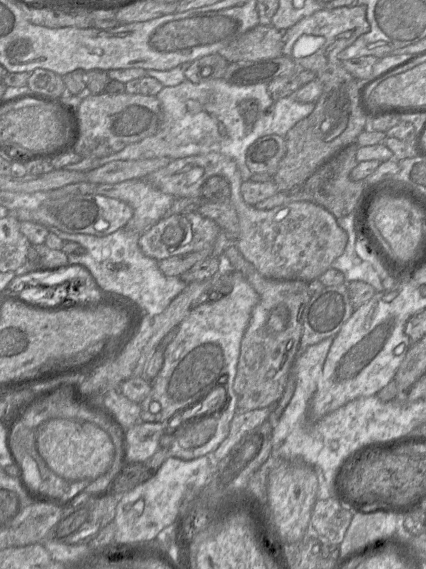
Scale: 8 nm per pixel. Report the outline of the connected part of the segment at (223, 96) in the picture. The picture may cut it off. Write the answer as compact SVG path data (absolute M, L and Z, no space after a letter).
M212 78L200 83L193 83L185 79L176 86L165 86L156 95L163 112L163 122L158 131L132 143L122 150L105 157L89 158L84 157L77 163L66 165L62 169L86 172L98 168L106 163L116 160L136 160L156 157L170 157L172 160L209 152L217 152L232 158L241 173L242 180L250 180L253 173L246 165L246 153L248 148L259 138L277 134L282 137L300 120L312 113L316 102L303 103L292 96L274 99L268 90L267 83L256 83L251 85L235 85L227 82L224 78Z

